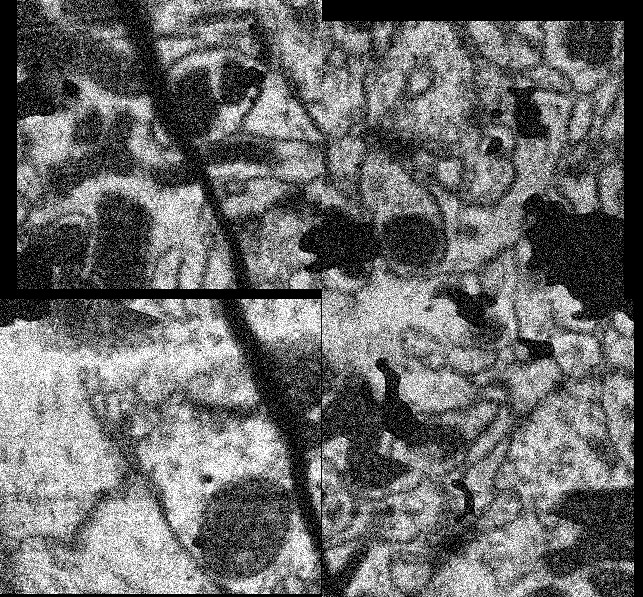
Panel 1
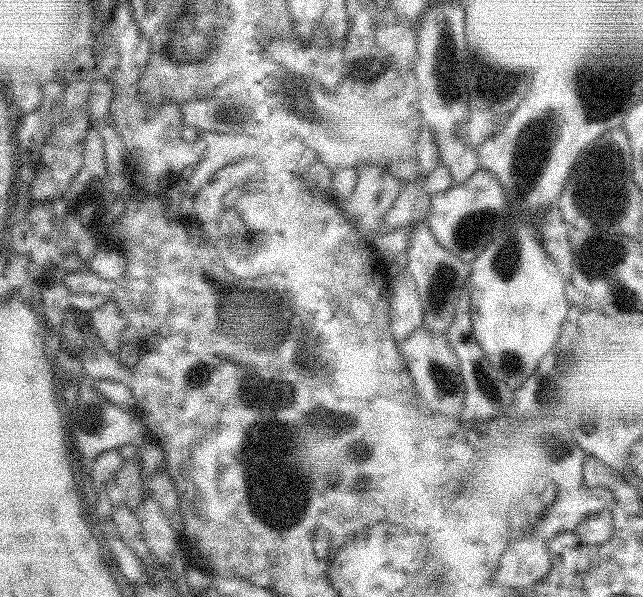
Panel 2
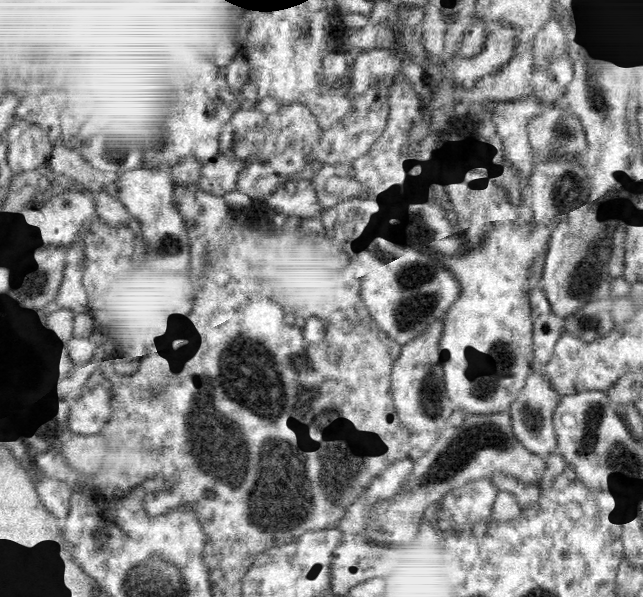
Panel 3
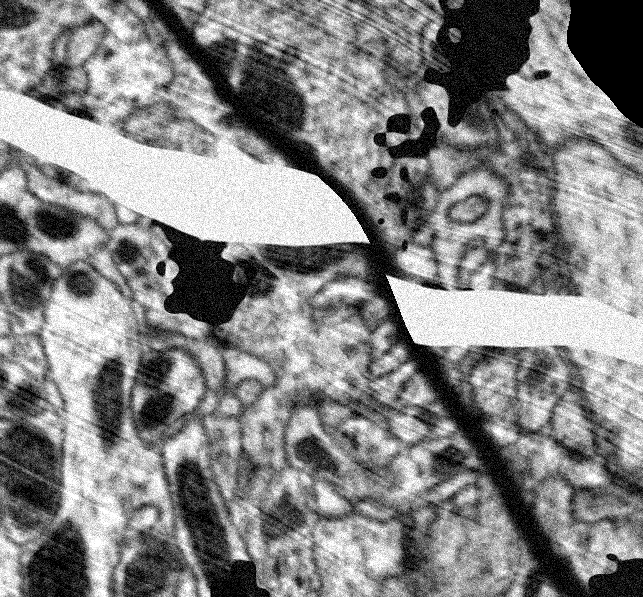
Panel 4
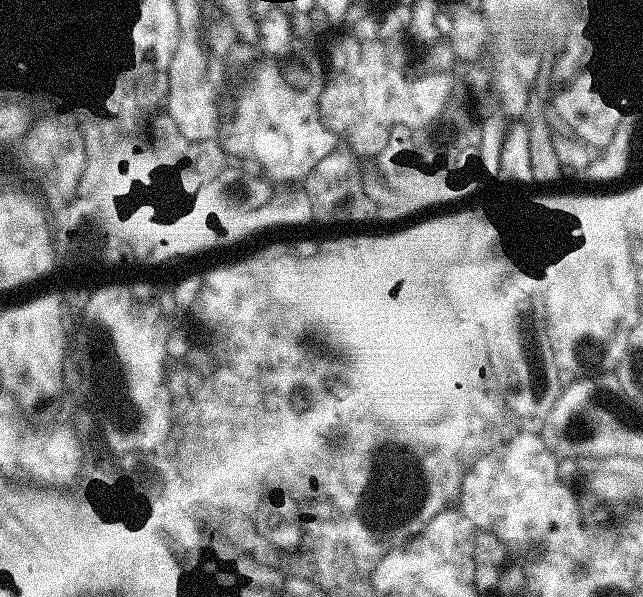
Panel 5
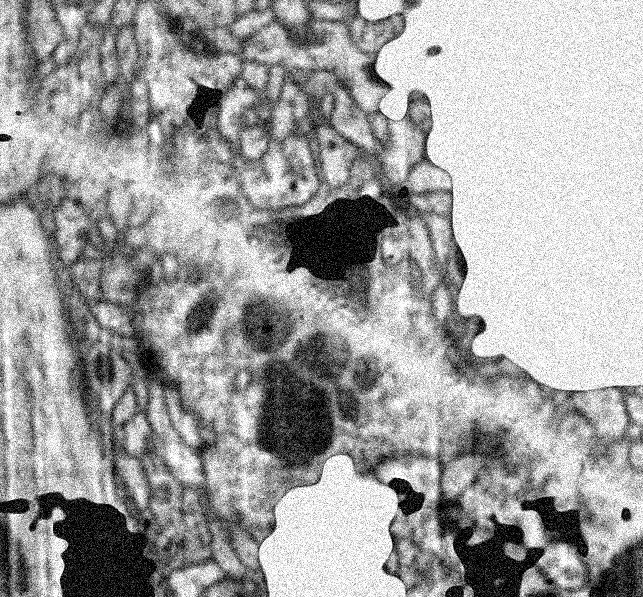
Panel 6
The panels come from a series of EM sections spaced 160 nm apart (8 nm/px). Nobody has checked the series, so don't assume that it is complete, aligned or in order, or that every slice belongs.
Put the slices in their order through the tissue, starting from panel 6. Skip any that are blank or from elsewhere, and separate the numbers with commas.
6, 2, 4, 5, 3, 1

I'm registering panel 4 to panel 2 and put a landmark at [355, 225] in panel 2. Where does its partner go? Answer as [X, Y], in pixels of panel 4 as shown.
[259, 358]

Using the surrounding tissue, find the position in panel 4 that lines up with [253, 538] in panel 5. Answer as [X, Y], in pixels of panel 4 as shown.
[344, 8]

